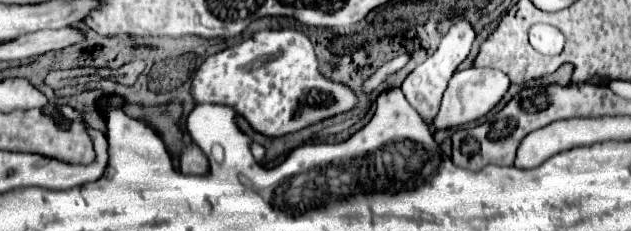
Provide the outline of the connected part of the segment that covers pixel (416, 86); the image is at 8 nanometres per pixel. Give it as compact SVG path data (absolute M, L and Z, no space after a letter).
M457 20L457 22L451 26L451 30L443 36L443 40L441 40L439 48L435 50L435 54L429 56L421 66L417 66L417 80L415 80L415 78L407 78L407 80L403 82L401 88L403 88L403 92L405 92L407 100L409 100L409 104L421 114L421 118L425 118L425 120L433 120L433 118L435 118L437 108L439 108L439 104L441 104L441 96L443 96L443 92L445 92L445 88L447 88L447 82L449 82L449 78L453 76L455 68L467 58L473 40L475 40L475 30L473 30L471 22L469 22L469 20Z

